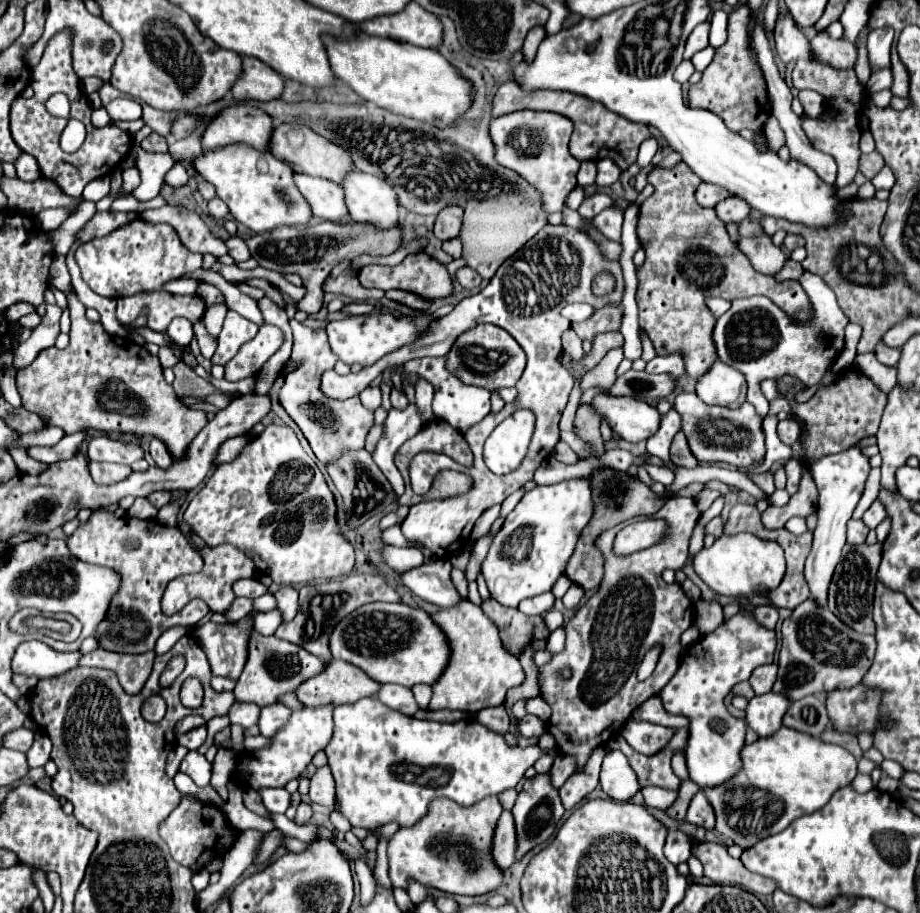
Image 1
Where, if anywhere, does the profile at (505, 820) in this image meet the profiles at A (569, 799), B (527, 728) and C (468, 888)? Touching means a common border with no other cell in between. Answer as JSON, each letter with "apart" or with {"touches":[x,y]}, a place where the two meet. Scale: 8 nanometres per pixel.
{"A":"apart","B":"apart","C":{"touches":[491,845]}}

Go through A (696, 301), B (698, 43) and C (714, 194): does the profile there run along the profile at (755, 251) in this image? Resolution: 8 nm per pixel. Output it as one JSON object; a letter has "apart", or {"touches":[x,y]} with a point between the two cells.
{"A":{"touches":[751,263]},"B":"apart","C":"apart"}

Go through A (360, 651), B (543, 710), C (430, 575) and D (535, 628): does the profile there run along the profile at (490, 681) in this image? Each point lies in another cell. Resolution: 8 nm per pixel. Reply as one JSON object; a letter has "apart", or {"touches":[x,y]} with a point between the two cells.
{"A":{"touches":[448,645]},"B":"apart","C":{"touches":[453,605]},"D":{"touches":[507,650]}}

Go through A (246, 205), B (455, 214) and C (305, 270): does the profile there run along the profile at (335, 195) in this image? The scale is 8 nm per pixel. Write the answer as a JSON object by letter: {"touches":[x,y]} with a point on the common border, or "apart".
{"A":{"touches":[302,195]},"B":"apart","C":{"touches":[330,221]}}

